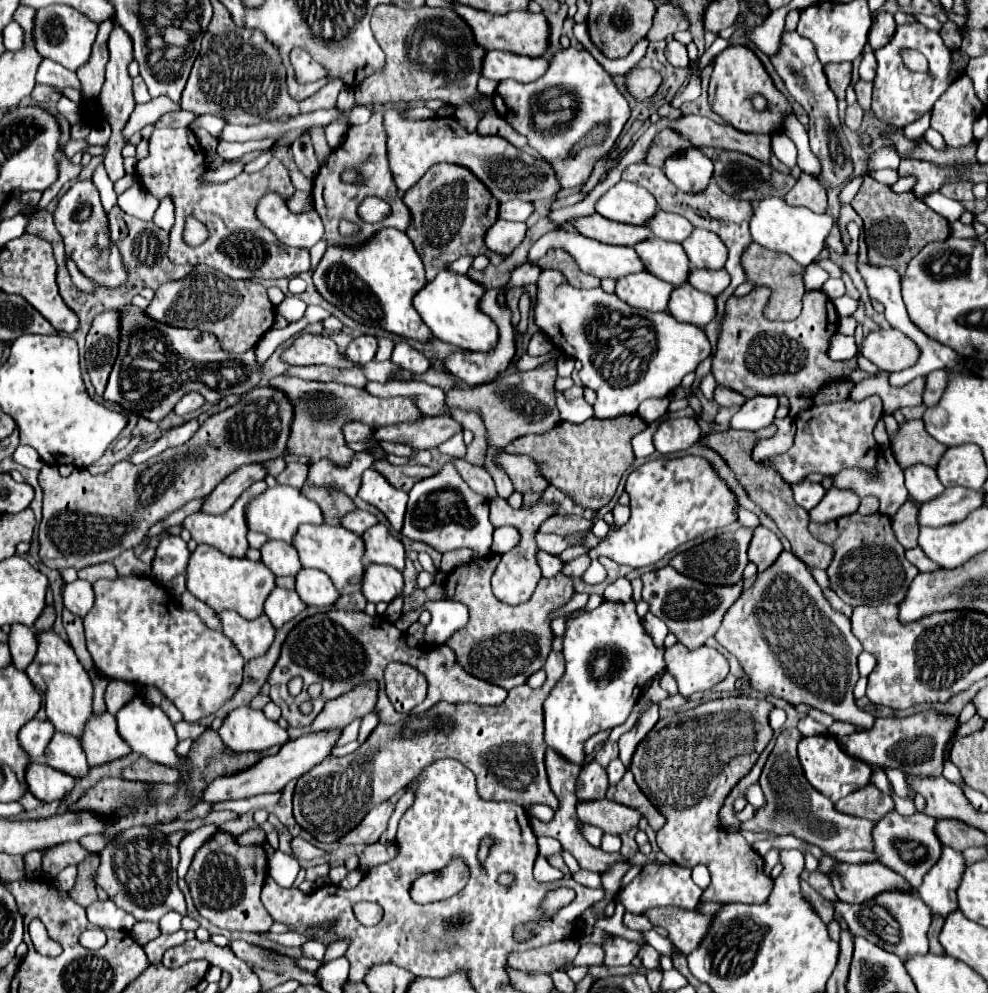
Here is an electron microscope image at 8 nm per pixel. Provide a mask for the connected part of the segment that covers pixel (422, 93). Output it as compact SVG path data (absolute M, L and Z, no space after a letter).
M379 4L373 12L371 28L385 52L385 66L355 88L361 104L401 104L439 98L457 106L455 118L467 132L477 130L481 116L493 110L491 96L483 96L477 90L485 50L475 44L469 26L451 8L421 6L405 10L395 4Z

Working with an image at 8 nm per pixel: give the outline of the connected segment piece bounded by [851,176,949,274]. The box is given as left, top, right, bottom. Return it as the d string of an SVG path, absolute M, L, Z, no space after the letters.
M871 176L863 178L859 192L855 194L851 206L865 222L867 246L869 246L869 264L885 264L905 272L905 264L929 242L941 242L949 238L949 222L933 212L927 204L917 200L911 192L895 194L889 186L873 180Z

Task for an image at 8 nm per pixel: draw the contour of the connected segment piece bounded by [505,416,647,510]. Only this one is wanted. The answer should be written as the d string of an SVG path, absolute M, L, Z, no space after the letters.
M621 416L613 420L589 418L583 424L559 422L545 434L517 438L505 452L533 456L549 484L571 494L583 508L599 510L613 498L623 472L631 466L631 438L645 428L647 424L639 416Z

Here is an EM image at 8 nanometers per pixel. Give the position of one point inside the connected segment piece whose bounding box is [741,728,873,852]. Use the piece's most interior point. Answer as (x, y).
(791, 807)

